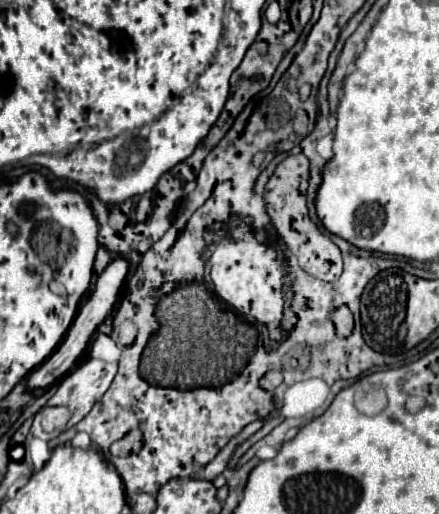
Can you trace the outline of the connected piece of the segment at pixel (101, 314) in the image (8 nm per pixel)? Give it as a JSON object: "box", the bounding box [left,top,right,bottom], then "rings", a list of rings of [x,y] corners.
{"box":[26,257,130,389],"rings":[[[114,257],[114,259],[106,265],[106,269],[104,269],[104,271],[98,275],[98,279],[96,279],[94,291],[92,291],[92,293],[88,295],[88,299],[80,305],[80,309],[78,309],[78,313],[76,313],[76,317],[74,317],[70,329],[66,331],[66,337],[64,337],[64,341],[60,343],[60,347],[58,347],[38,369],[34,369],[34,371],[30,373],[28,383],[26,383],[28,389],[44,389],[44,387],[48,387],[48,385],[52,385],[54,381],[58,381],[60,377],[64,377],[64,373],[68,373],[68,371],[76,365],[78,357],[82,355],[82,351],[86,349],[90,337],[94,335],[96,327],[98,327],[98,325],[106,319],[106,315],[112,311],[112,305],[114,305],[114,301],[116,301],[116,297],[118,297],[118,291],[120,291],[124,279],[126,279],[128,267],[130,267],[130,261],[128,261],[126,257]]]}

